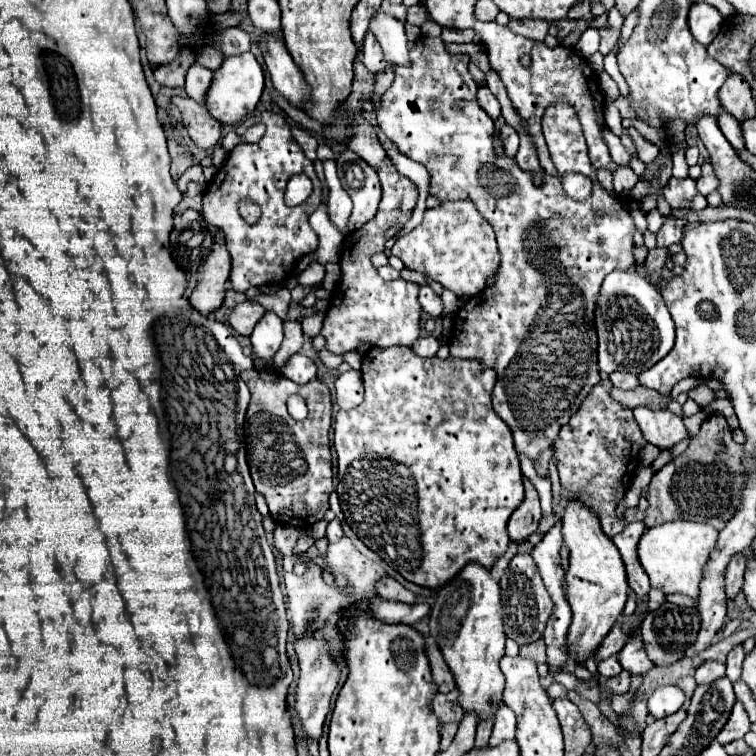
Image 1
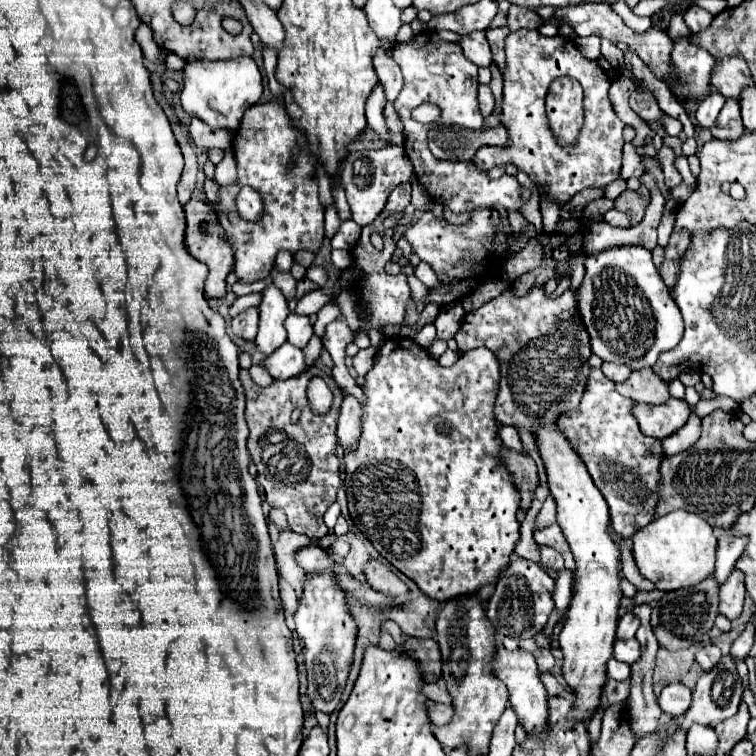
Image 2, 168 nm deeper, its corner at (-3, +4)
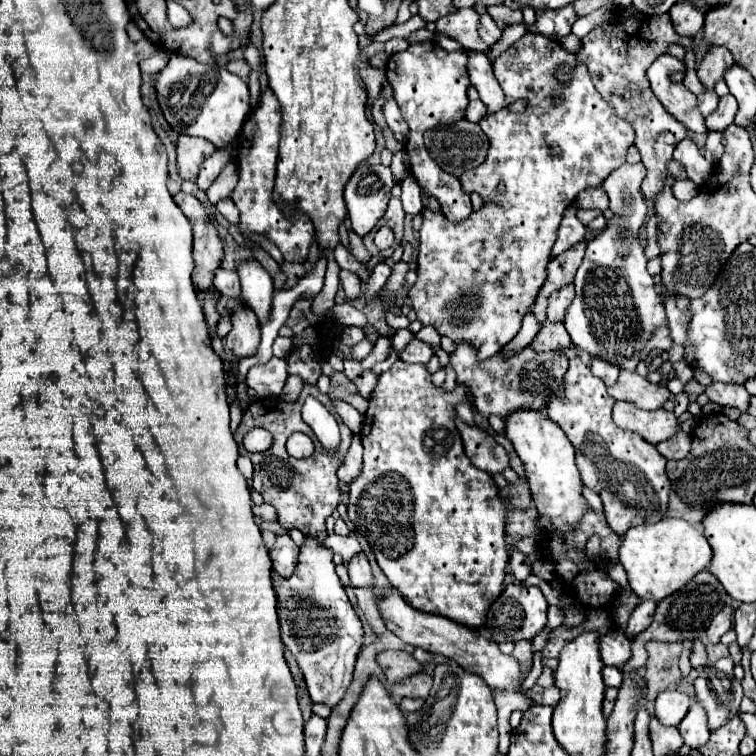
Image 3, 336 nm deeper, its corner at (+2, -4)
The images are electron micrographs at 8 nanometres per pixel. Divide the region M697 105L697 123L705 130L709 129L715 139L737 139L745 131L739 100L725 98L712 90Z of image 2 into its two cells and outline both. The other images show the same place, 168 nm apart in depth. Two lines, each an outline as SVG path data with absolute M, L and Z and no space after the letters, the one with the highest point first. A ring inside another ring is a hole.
M712 90L710 94L704 96L702 100L697 102L696 120L700 127L710 130L715 125L716 118L722 110L726 98L716 90Z
M726 98L715 125L710 129L712 136L719 140L731 140L737 139L744 131L739 100Z

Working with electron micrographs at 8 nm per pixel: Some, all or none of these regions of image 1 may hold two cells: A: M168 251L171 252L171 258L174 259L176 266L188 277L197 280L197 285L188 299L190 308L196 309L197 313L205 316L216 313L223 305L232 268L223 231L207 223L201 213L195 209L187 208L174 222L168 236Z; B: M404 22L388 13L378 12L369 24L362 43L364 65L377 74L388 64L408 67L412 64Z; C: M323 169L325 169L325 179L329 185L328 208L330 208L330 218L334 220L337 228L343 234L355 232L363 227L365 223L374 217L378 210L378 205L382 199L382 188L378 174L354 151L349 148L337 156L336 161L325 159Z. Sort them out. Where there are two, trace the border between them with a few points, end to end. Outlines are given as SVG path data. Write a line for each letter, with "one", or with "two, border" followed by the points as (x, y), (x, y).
A: one
B: two, border (368, 30), (378, 40), (387, 64)
C: two, border (336, 161), (335, 170), (339, 182), (351, 199), (351, 211), (345, 228), (347, 231)

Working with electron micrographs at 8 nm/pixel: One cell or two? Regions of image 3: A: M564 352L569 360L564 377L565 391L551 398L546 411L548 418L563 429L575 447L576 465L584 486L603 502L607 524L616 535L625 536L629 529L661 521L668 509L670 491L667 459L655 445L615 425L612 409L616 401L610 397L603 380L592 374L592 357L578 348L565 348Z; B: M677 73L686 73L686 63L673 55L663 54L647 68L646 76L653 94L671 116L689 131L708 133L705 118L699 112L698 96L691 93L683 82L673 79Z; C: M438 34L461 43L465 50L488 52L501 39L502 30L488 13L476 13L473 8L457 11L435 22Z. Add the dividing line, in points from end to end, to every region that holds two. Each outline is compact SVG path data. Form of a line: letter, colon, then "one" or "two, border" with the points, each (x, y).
A: one
B: one
C: two, border (480, 14), (477, 31), (480, 38), (489, 47)

